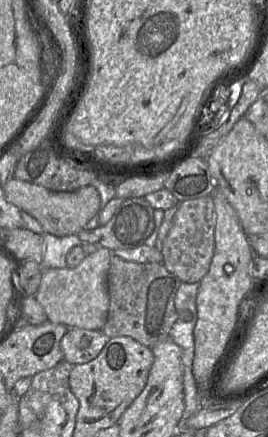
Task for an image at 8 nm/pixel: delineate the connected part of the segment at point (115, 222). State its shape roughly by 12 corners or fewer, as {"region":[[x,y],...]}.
{"region":[[144,197],[128,198],[82,242],[109,250],[143,246],[155,228]]}

